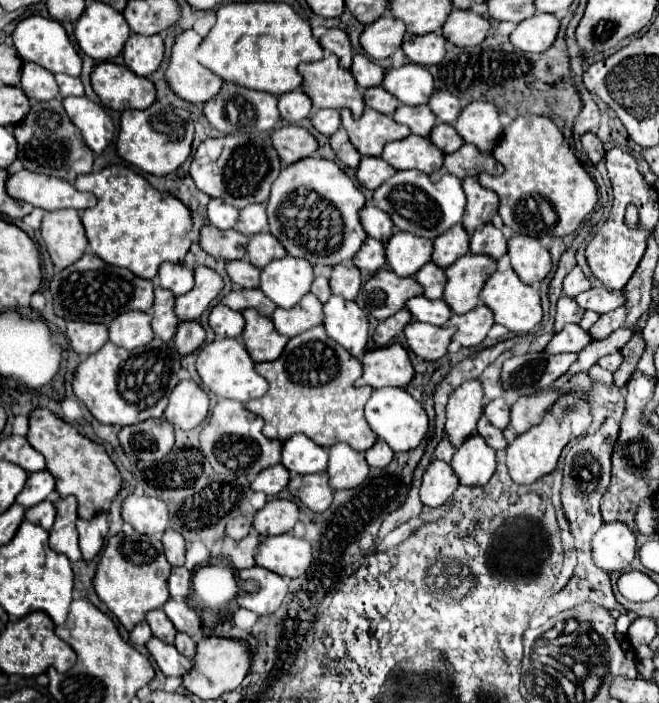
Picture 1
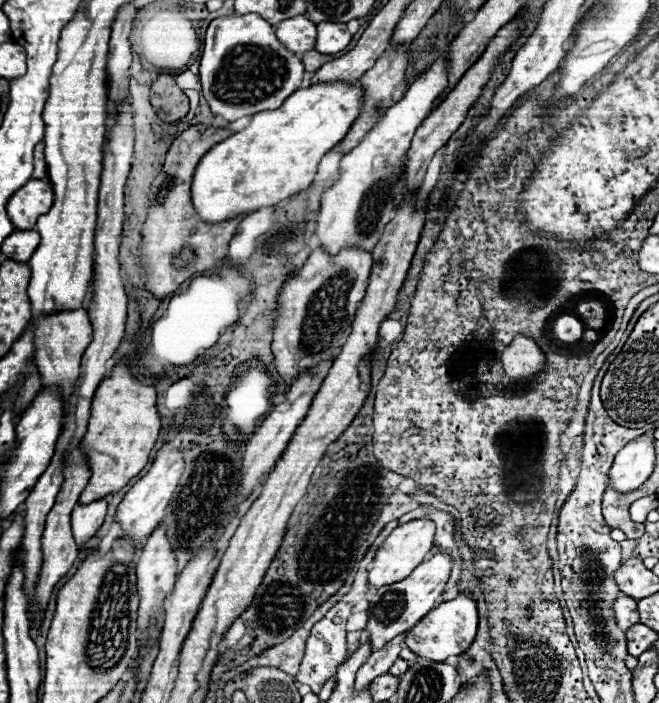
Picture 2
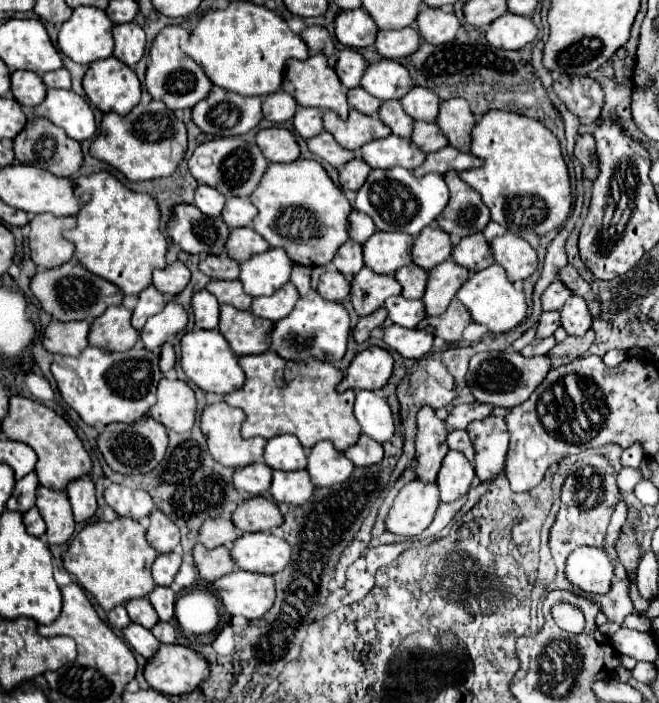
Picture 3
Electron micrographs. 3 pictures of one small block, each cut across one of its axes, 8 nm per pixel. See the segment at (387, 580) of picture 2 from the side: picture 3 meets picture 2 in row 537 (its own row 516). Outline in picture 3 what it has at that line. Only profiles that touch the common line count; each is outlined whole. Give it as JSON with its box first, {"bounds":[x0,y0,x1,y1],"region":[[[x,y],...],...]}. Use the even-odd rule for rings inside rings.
{"bounds":[386,478,438,538],"region":[[[416,478],[396,496],[386,520],[386,528],[394,534],[414,538],[430,526],[438,504],[438,484],[422,484],[422,480]]]}

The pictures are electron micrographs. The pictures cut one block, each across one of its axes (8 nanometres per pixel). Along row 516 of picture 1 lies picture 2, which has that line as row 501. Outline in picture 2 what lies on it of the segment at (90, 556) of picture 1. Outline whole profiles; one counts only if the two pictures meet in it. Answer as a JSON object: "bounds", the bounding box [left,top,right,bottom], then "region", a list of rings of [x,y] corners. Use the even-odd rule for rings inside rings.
{"bounds":[72,498,106,544],"region":[[[106,498],[94,500],[90,504],[76,504],[72,512],[72,532],[76,538],[76,544],[86,544],[96,530],[102,526],[106,516]]]}

